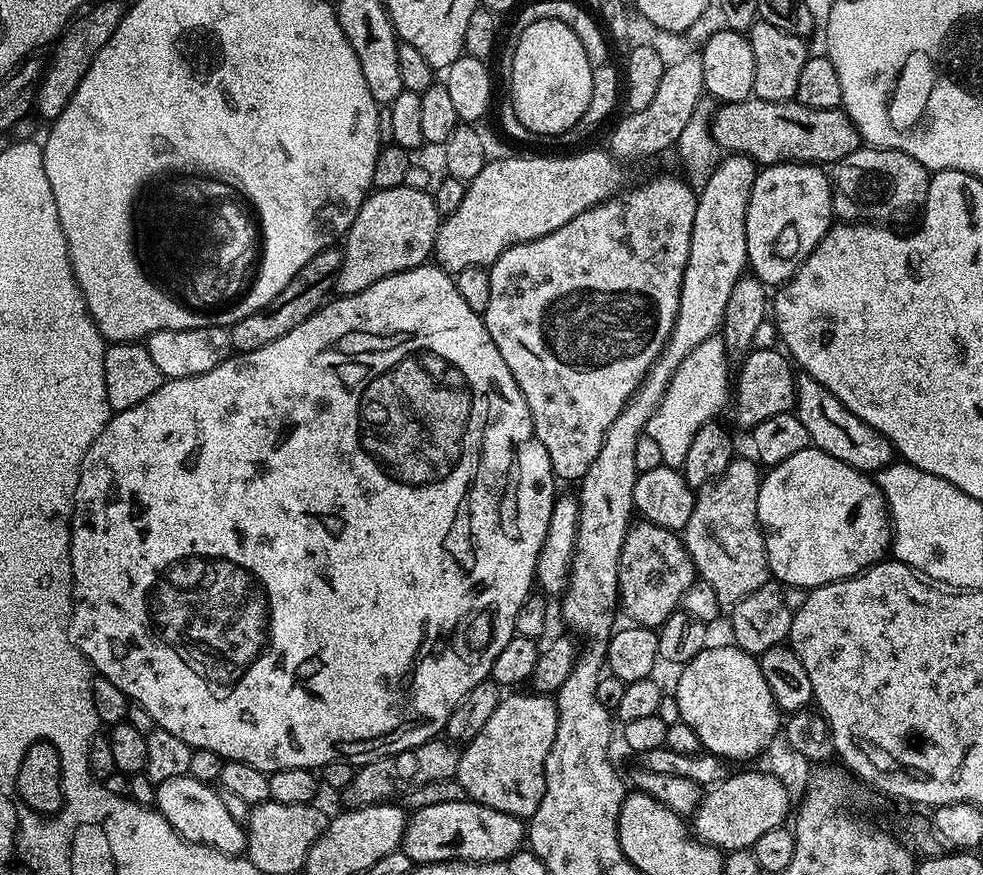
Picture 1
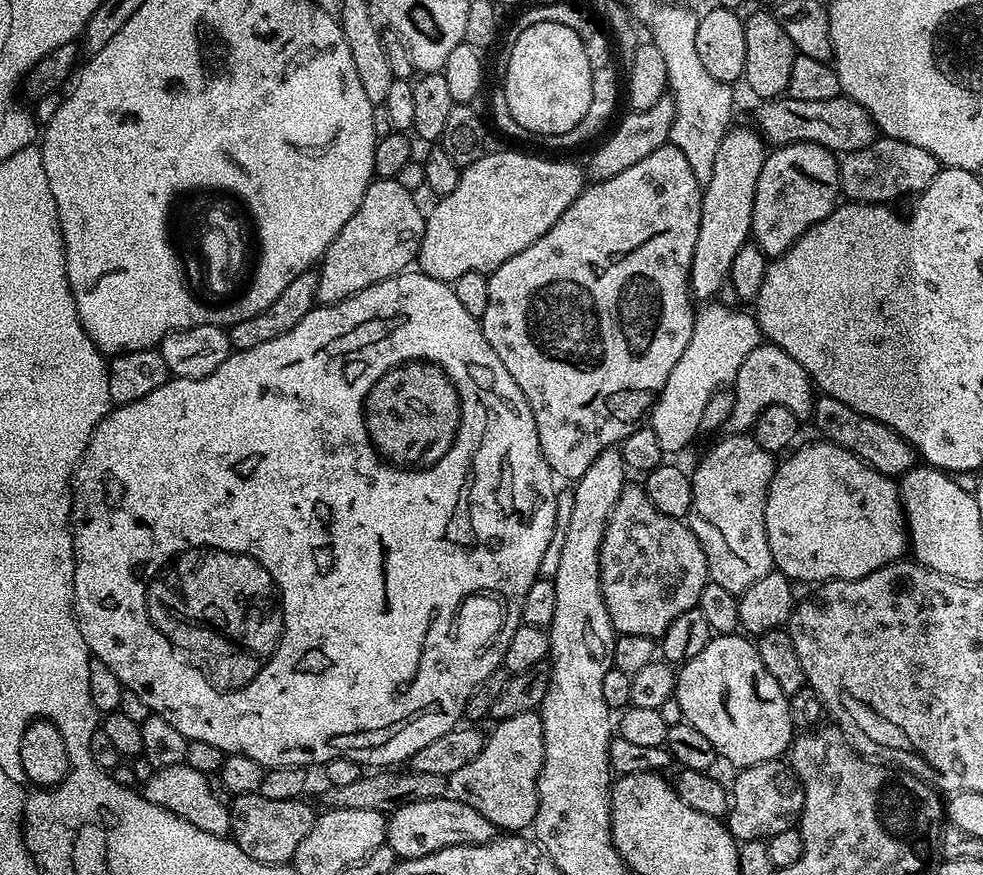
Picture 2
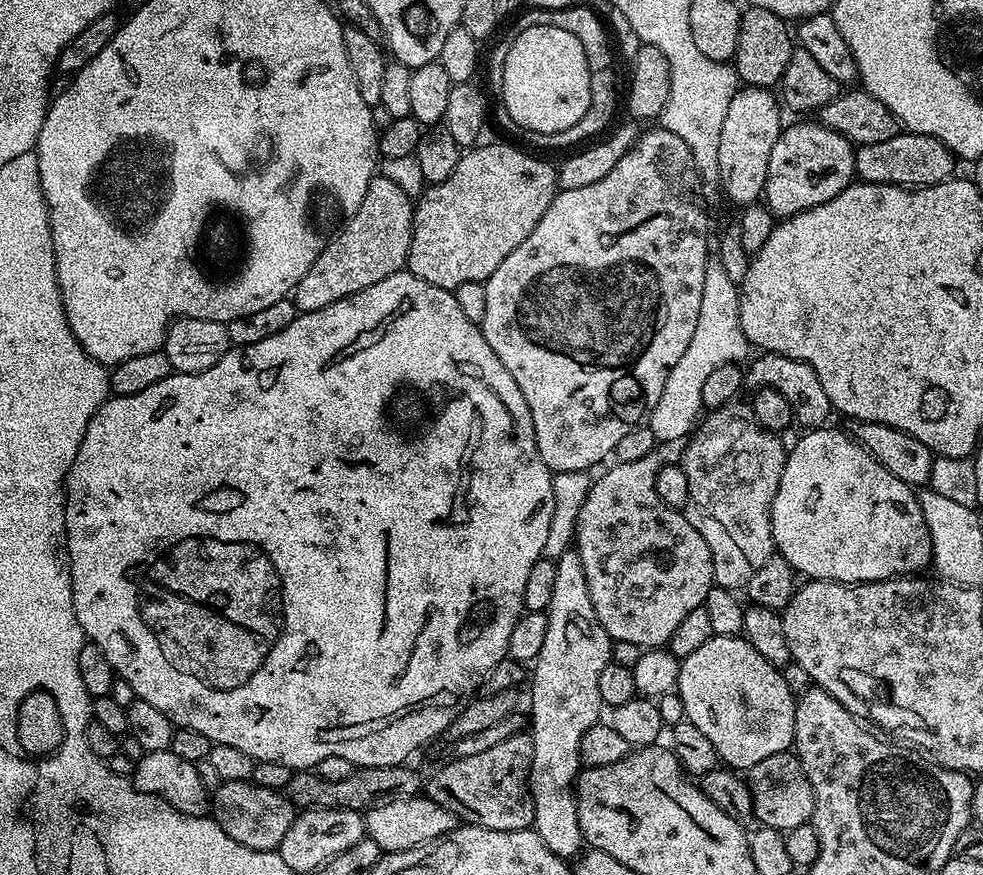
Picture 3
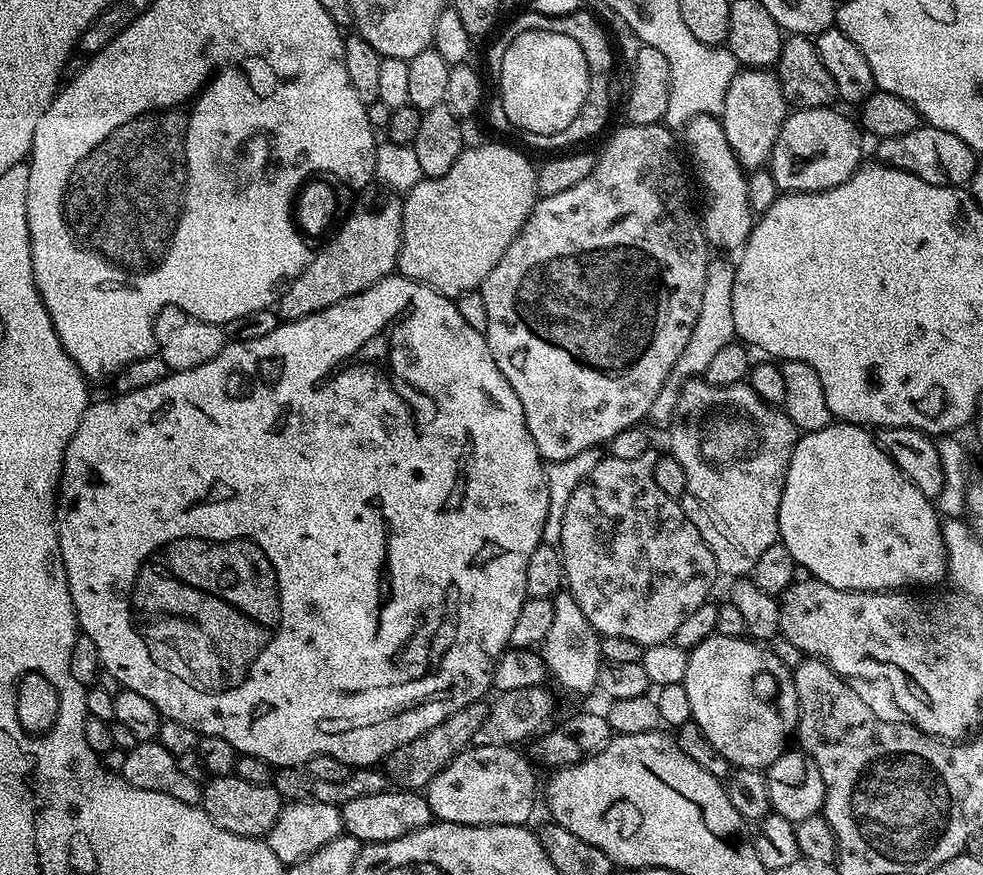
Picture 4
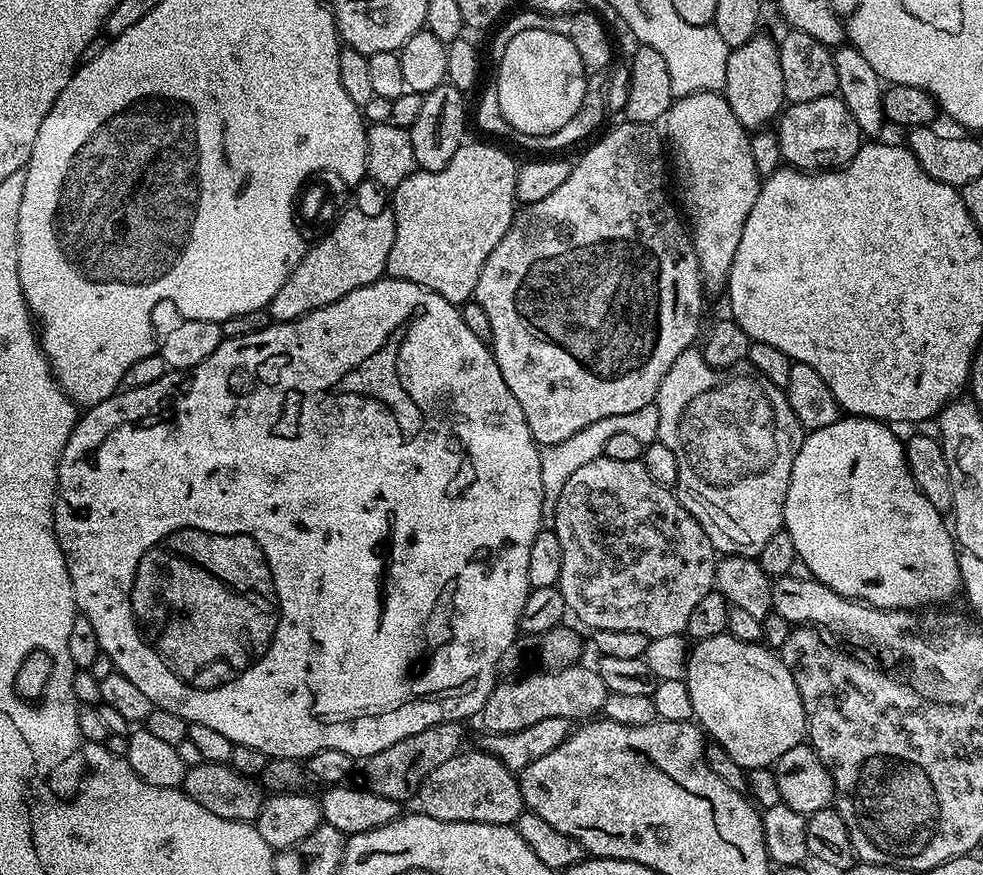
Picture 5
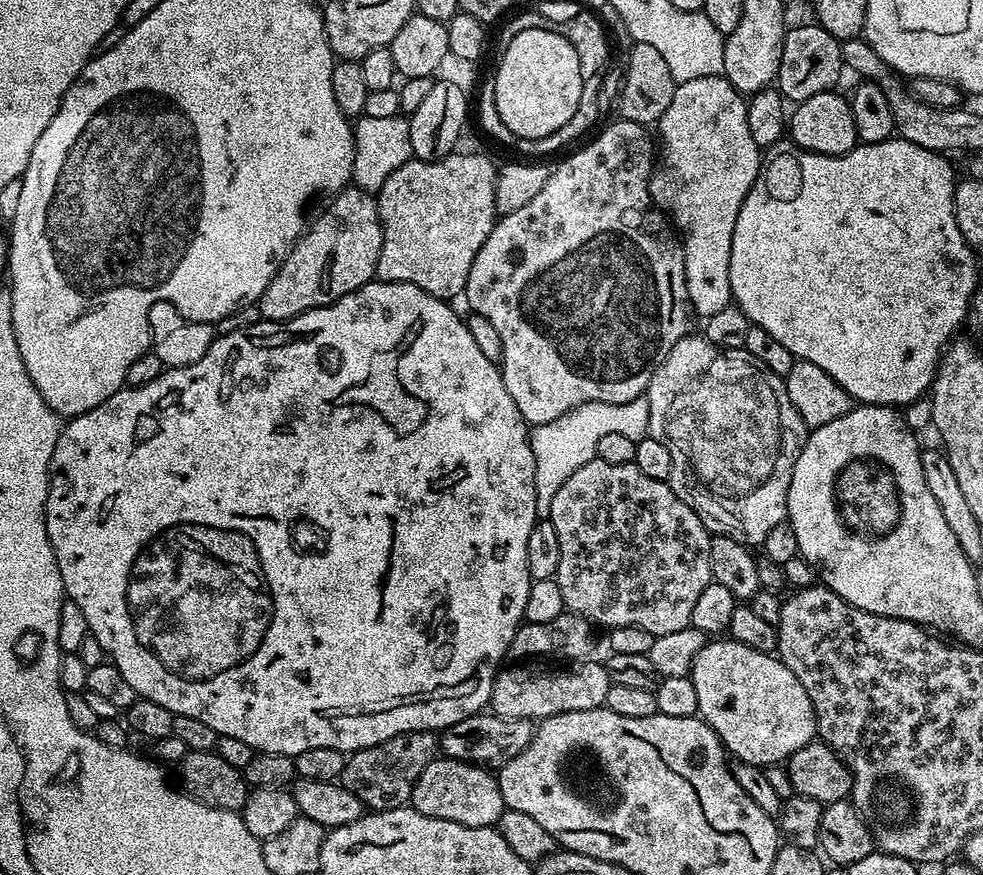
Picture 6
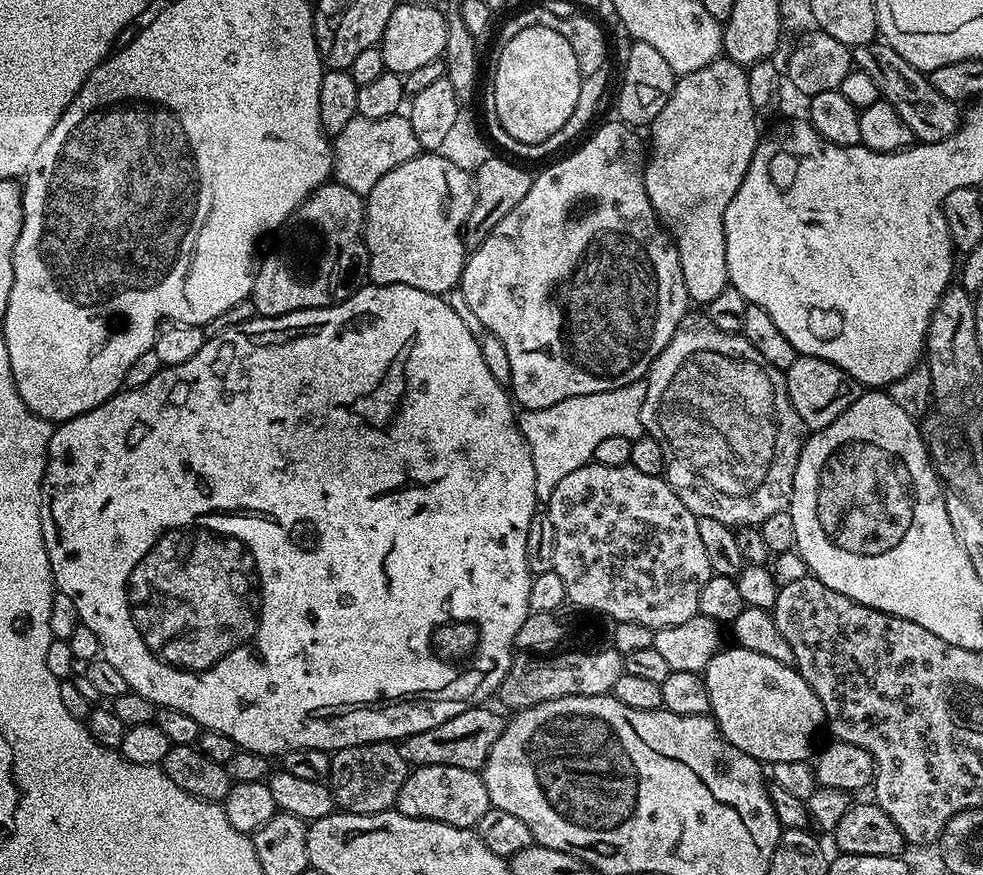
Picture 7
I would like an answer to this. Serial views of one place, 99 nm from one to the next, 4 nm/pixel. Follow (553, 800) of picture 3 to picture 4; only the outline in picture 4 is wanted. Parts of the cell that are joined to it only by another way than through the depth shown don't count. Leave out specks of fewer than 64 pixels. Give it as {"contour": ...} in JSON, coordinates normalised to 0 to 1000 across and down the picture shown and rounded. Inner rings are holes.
{"contour":[[[571,674],[564,682],[564,712],[551,737],[553,760],[557,762],[558,774],[567,777],[578,791],[598,791],[606,786],[608,766],[612,758],[609,722],[600,715],[596,702],[577,674]]]}

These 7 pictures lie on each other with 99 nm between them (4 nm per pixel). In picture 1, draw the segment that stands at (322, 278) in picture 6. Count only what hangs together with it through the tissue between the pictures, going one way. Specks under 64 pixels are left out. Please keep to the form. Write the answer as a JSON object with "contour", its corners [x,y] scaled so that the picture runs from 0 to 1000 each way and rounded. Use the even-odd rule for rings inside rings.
{"contour":[[[410,209],[403,215],[384,215],[375,219],[362,241],[362,248],[354,261],[353,270],[349,271],[341,333],[346,338],[364,336],[372,331],[372,327],[380,327],[380,322],[389,322],[389,318],[427,305],[440,291],[449,250],[449,245],[444,238],[443,223],[438,218],[421,217]]]}

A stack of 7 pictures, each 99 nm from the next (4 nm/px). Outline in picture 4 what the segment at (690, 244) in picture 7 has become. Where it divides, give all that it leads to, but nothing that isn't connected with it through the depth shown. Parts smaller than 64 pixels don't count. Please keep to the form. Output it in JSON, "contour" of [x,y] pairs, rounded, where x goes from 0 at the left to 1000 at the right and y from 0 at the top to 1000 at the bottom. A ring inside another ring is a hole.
{"contour":[[[707,133],[694,147],[700,174],[708,186],[708,201],[714,214],[720,218],[720,234],[714,238],[716,272],[725,285],[756,285],[761,269],[765,265],[767,243],[763,240],[761,205],[751,181],[745,174],[743,162],[739,162],[737,143],[728,133]]]}

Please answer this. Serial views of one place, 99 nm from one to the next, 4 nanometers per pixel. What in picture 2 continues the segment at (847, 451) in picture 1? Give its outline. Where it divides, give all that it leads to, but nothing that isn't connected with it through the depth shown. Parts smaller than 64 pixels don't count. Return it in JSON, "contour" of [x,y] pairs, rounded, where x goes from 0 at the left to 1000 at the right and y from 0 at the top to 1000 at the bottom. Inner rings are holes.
{"contour":[[[837,450],[831,451],[824,480],[825,483],[830,483],[830,489],[834,493],[833,497],[842,506],[865,514],[875,525],[881,526],[885,534],[893,537],[898,544],[915,546],[933,534],[932,514],[926,504],[918,501],[918,496],[905,491],[905,487],[889,478],[873,473],[865,464],[861,464],[861,459],[852,459],[852,455]]]}

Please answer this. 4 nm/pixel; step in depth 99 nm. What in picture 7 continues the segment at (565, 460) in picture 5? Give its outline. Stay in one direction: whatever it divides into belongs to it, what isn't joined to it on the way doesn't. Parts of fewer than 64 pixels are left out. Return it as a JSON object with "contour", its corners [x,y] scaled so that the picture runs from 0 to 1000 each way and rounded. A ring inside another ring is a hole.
{"contour":[[[657,433],[646,434],[629,446],[612,446],[608,450],[592,450],[584,455],[576,455],[564,464],[555,464],[551,469],[533,469],[528,472],[527,488],[535,510],[539,510],[539,519],[543,523],[543,560],[546,573],[556,574],[560,565],[564,565],[564,555],[576,546],[576,542],[584,542],[591,530],[602,526],[604,513],[612,501],[637,501],[647,503],[656,497],[653,487],[653,459],[657,456]]]}

